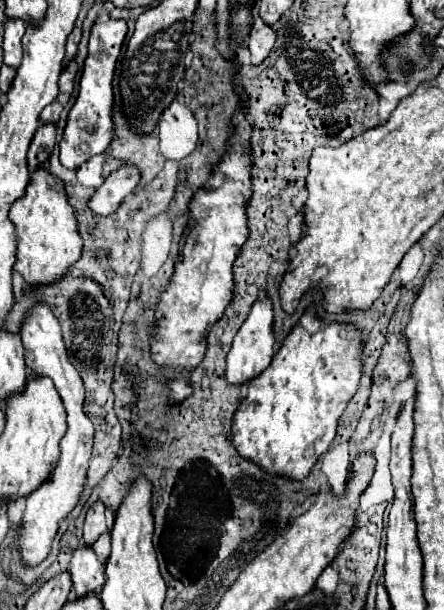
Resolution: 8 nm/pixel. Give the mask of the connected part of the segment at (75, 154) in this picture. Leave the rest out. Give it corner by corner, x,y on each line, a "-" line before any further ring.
108,19
104,23
94,23
88,43
88,57
84,61
82,77
80,77
80,93
68,115
68,125
64,129
64,137
60,141
60,163
68,169
78,169
94,155
102,155
112,139
114,139
114,71
116,61
122,53
122,45
126,39
128,27
124,19

